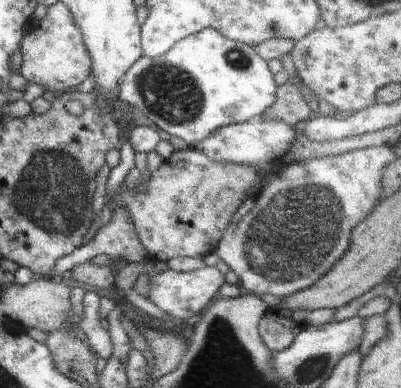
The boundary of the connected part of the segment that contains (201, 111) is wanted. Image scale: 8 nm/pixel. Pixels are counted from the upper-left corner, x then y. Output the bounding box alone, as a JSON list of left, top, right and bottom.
[119,28,277,147]

